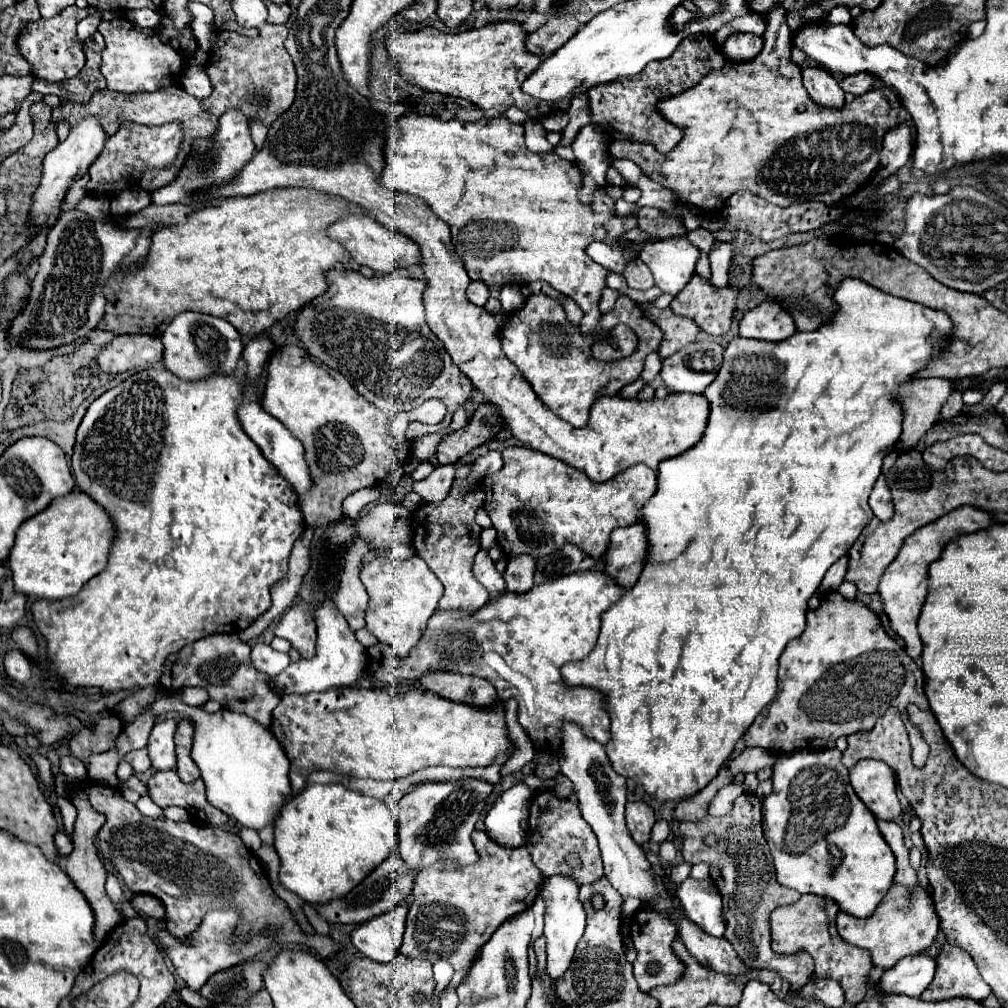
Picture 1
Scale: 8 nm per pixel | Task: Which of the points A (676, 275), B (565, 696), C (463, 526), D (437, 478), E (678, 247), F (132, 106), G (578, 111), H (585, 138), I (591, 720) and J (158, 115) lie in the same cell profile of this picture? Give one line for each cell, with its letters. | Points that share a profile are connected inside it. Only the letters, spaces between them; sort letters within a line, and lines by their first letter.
A E
B I
C
D
F J
G
H

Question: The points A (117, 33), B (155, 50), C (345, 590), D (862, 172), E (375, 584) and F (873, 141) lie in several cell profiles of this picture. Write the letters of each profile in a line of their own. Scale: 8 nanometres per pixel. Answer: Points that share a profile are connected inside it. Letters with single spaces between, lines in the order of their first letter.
A B
C
D F
E

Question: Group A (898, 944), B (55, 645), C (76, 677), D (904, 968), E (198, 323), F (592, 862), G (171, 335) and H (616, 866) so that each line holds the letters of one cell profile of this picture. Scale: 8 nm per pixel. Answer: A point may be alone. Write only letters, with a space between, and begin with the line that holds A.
A
B C
D
E G
F
H

